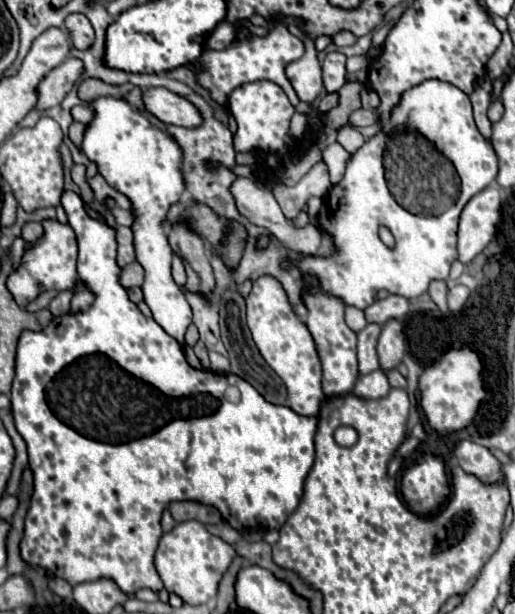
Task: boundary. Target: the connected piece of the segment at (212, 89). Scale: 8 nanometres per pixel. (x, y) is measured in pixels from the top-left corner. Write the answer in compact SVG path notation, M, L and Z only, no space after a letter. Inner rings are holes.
M278 24L266 36L250 34L248 38L234 40L224 50L204 50L204 54L194 62L194 68L196 68L194 76L196 76L196 82L210 92L210 98L220 108L226 108L226 102L228 102L234 88L246 84L246 82L258 82L258 80L268 80L268 82L278 84L288 96L290 104L297 106L300 100L298 100L294 88L290 86L290 82L284 74L284 68L290 62L298 60L302 54L304 54L302 40L296 38L294 34L290 34L286 24Z

